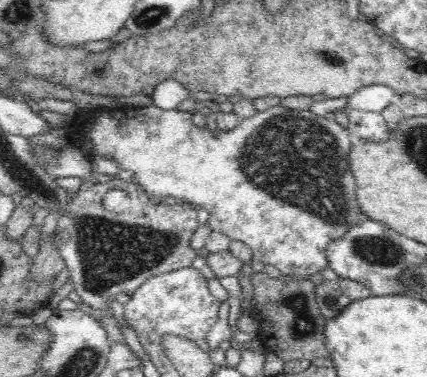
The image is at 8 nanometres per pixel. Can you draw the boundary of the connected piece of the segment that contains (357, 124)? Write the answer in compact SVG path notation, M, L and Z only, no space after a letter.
M347 106L343 111L349 116L348 129L354 138L373 142L382 142L388 138L390 134L388 122L381 113L358 111Z

